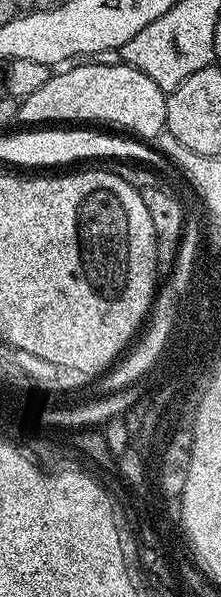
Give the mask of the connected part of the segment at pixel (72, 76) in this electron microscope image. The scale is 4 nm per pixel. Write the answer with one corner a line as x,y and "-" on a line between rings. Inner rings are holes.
85,63
78,66
74,70
57,71
43,86
36,91
35,94
30,94
25,100
19,101
18,104
18,120
19,123
24,123
24,126
52,126
57,122
92,122
88,120
97,120
97,125
108,126
104,124
113,124
113,129
123,130
125,133
131,134
136,138
155,138
160,135
161,132
165,131
166,128
166,94
162,89
157,86
155,82
150,78
146,78
146,74
142,74
142,70
134,70
129,64
121,63
118,65
94,65

